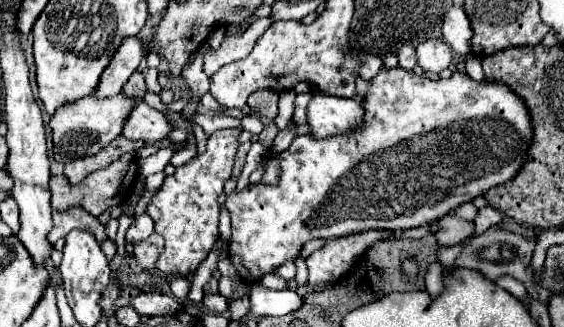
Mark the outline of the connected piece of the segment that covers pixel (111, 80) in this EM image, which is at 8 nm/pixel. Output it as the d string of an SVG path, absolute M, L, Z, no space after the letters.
M137 37L123 39L123 45L119 45L115 57L111 57L111 65L107 65L107 69L103 71L103 77L93 97L113 97L115 93L121 93L131 73L137 71L137 65L141 63L143 55L145 45Z

